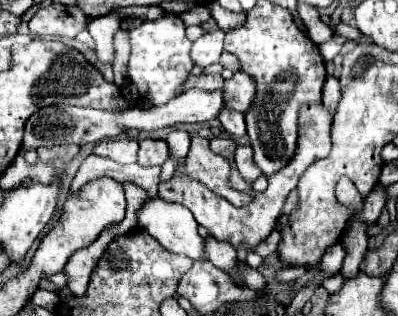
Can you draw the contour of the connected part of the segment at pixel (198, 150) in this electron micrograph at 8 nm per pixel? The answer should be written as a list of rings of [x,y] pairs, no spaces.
[[[200,136],[192,138],[186,172],[192,178],[198,178],[202,184],[206,184],[218,196],[226,198],[232,206],[240,208],[252,200],[252,194],[238,192],[238,190],[232,190],[232,186],[228,186],[230,162],[226,158],[220,158],[214,152],[210,152],[206,138],[200,138]]]

